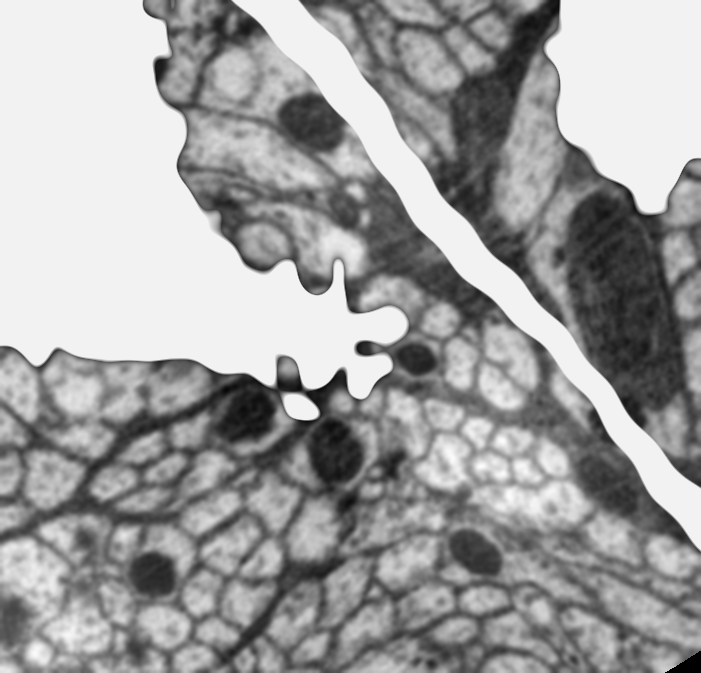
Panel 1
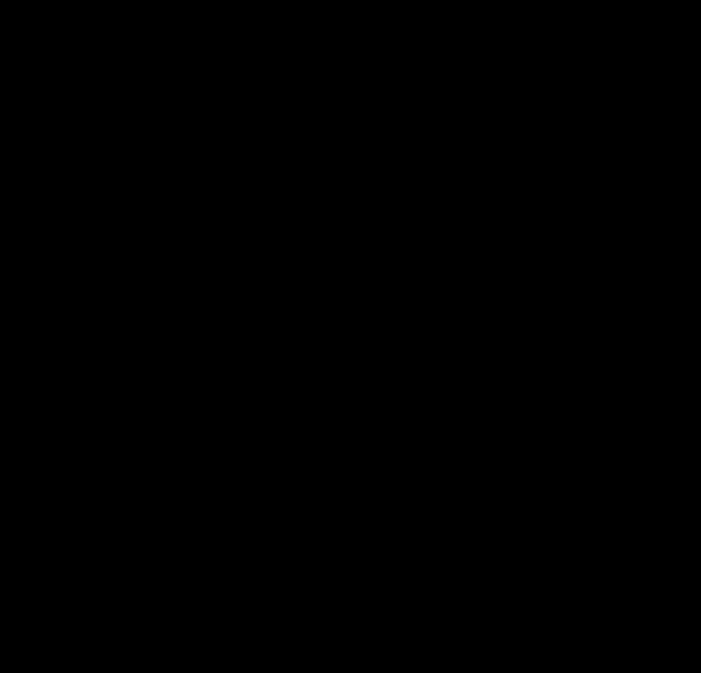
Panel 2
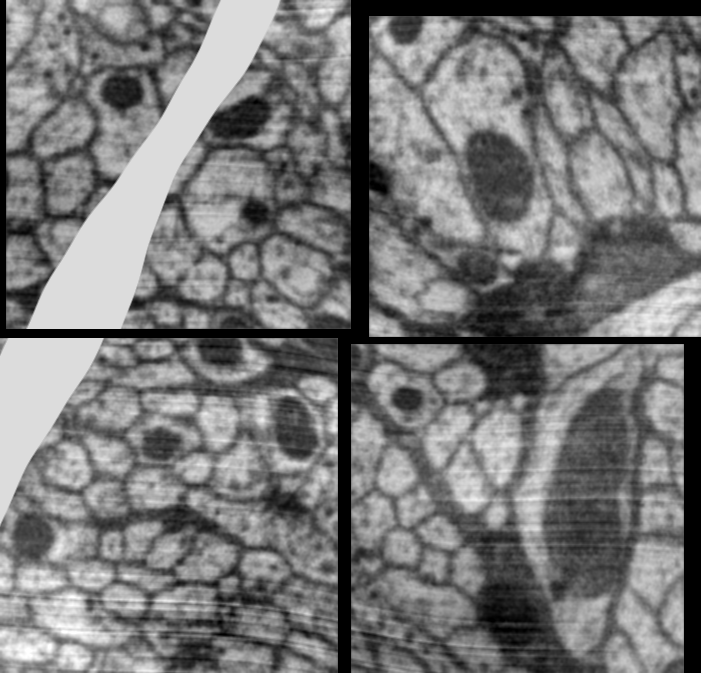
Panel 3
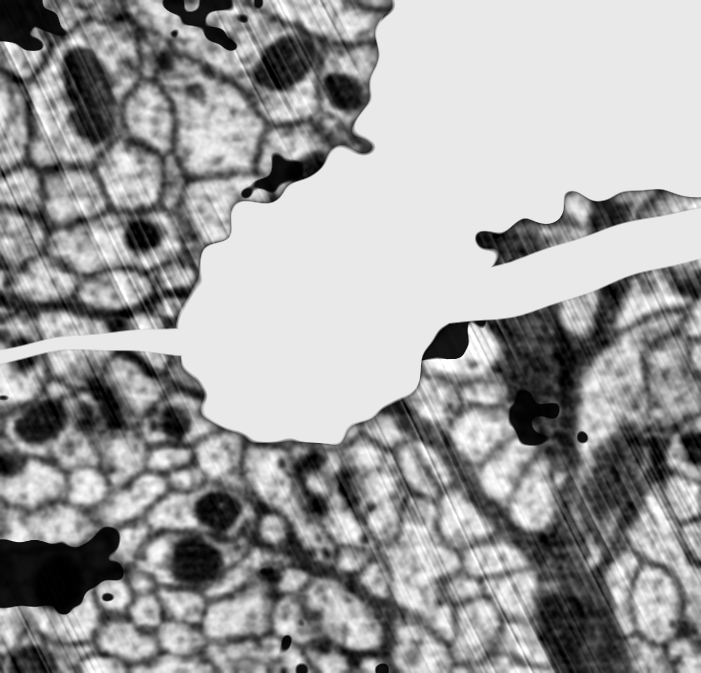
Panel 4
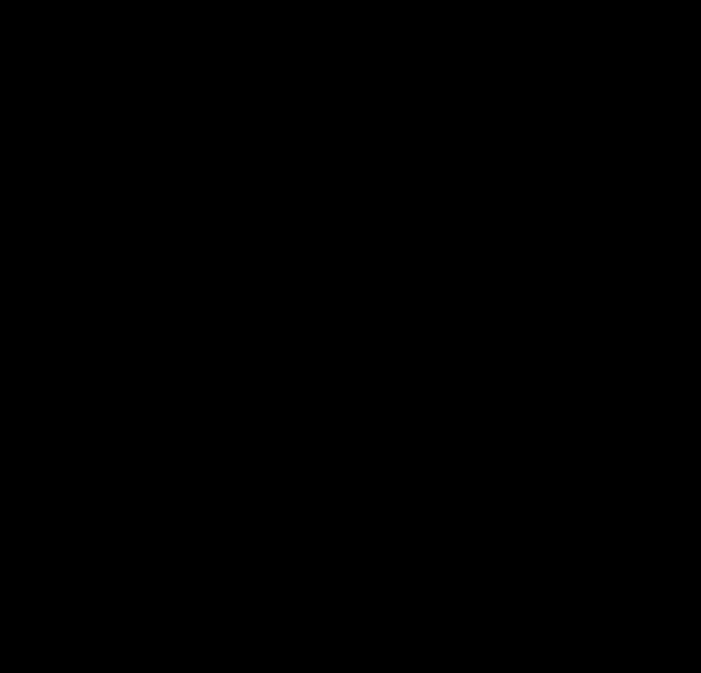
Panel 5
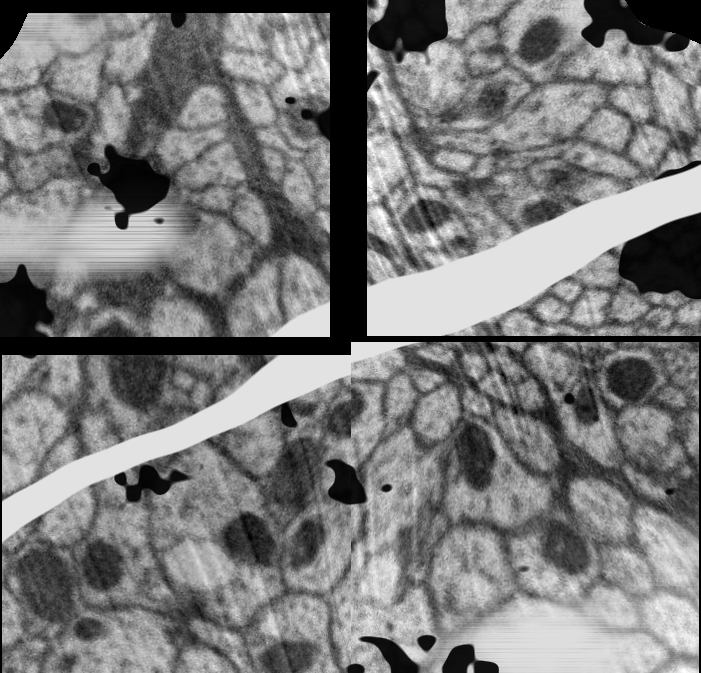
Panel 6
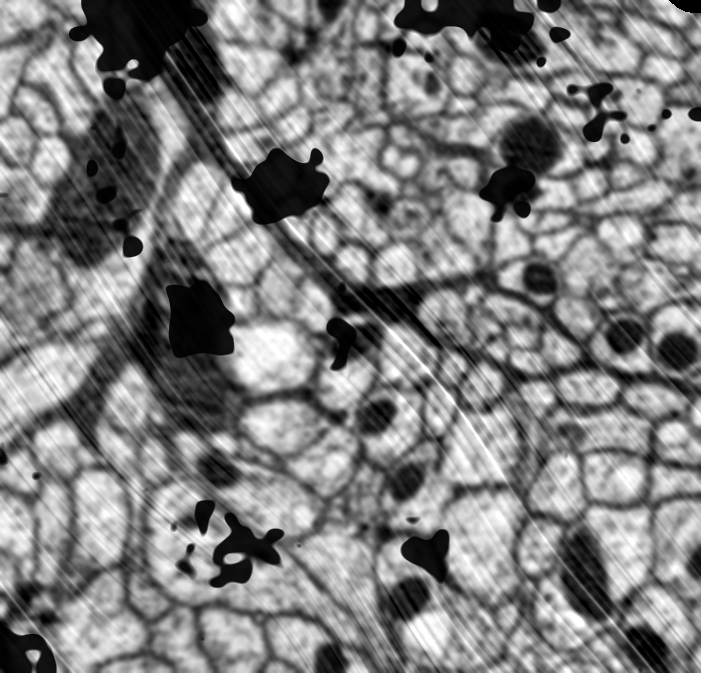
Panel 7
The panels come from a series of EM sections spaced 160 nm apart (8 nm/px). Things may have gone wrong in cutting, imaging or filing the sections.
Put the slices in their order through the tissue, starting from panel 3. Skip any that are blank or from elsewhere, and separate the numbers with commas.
3, 1, 7, 4, 6

